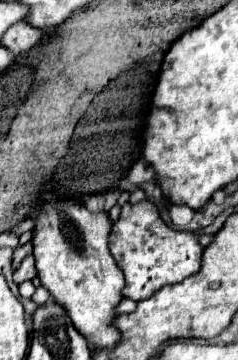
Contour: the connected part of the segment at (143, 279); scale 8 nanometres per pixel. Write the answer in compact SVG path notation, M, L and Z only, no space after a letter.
M142 200L134 206L122 206L120 218L114 222L110 232L110 254L124 272L124 298L134 302L150 298L166 284L176 284L188 276L194 276L194 272L200 270L202 262L202 246L198 244L198 236L192 232L168 228L158 216L156 206L148 200Z

